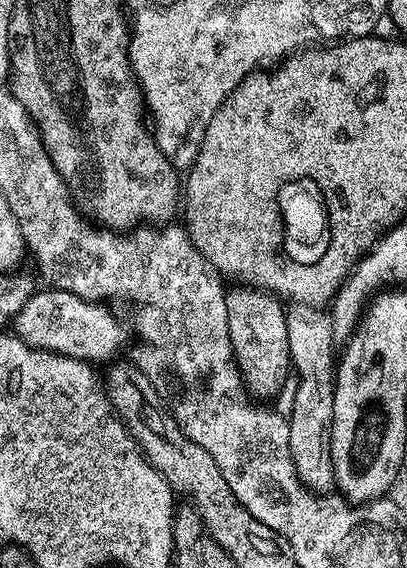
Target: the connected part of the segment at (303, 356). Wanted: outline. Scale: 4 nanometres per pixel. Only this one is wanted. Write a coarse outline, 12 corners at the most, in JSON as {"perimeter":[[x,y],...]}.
{"perimeter":[[285,314],[297,377],[291,459],[314,495],[336,490],[331,455],[335,325]]}

